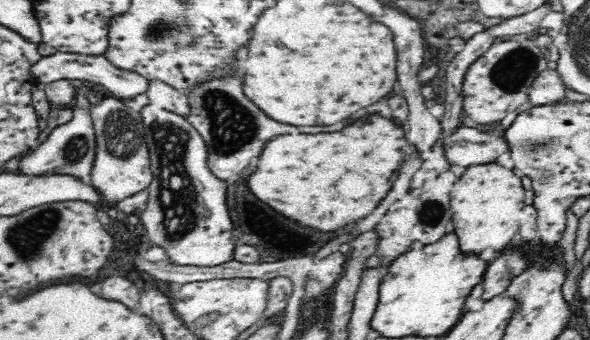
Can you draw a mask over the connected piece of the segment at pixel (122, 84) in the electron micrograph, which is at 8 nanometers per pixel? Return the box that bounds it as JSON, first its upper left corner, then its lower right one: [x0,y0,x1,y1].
[29,52,149,102]

